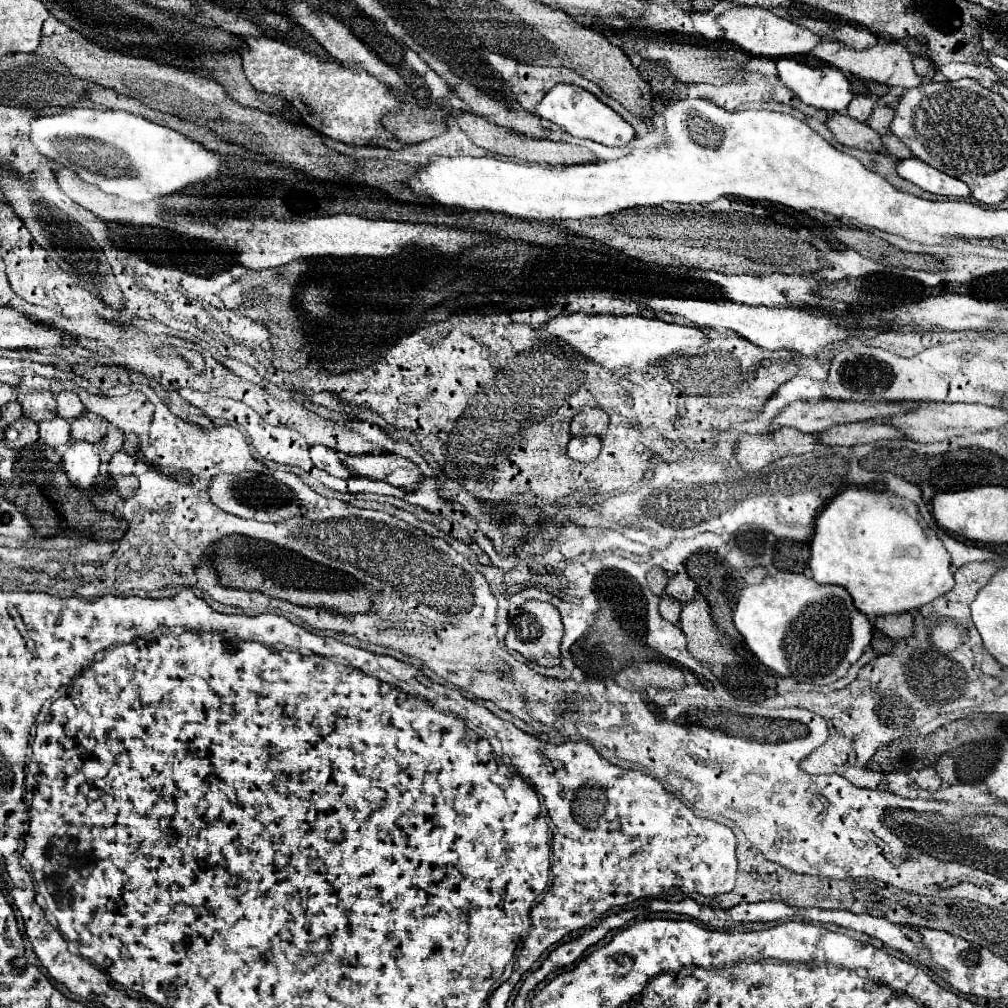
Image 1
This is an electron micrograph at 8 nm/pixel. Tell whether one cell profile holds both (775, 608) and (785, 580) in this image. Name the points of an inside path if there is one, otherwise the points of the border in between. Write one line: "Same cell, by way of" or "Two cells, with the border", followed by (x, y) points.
Same cell, by way of (780, 593)

